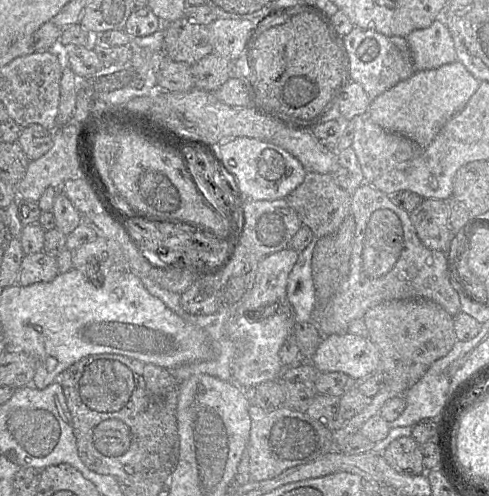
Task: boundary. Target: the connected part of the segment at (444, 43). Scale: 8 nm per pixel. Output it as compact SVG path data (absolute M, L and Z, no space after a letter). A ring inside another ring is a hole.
M440 18L427 28L413 30L405 38L411 50L414 71L435 69L457 61L452 36Z

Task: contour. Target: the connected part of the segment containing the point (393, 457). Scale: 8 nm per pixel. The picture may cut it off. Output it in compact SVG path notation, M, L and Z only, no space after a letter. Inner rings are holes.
M412 436L396 438L383 451L382 456L401 474L416 476L426 473L421 445Z

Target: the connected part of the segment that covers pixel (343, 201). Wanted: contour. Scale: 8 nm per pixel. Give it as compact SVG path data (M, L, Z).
M307 172L303 182L286 197L286 201L299 215L302 225L309 227L318 238L336 232L351 214L351 193L339 187L331 174Z

